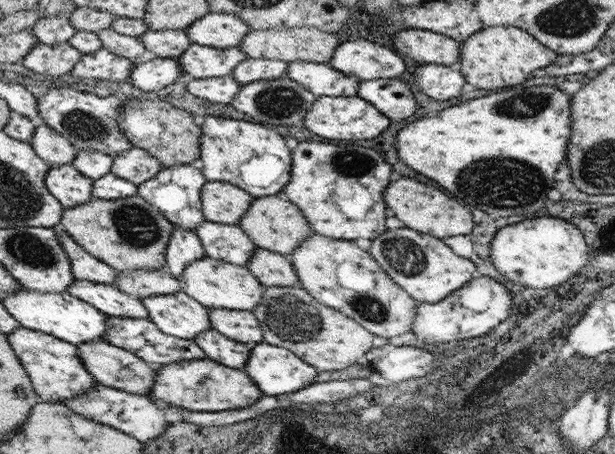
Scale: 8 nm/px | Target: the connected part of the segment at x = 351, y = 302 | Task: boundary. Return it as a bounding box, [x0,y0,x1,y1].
[288,235,417,337]

